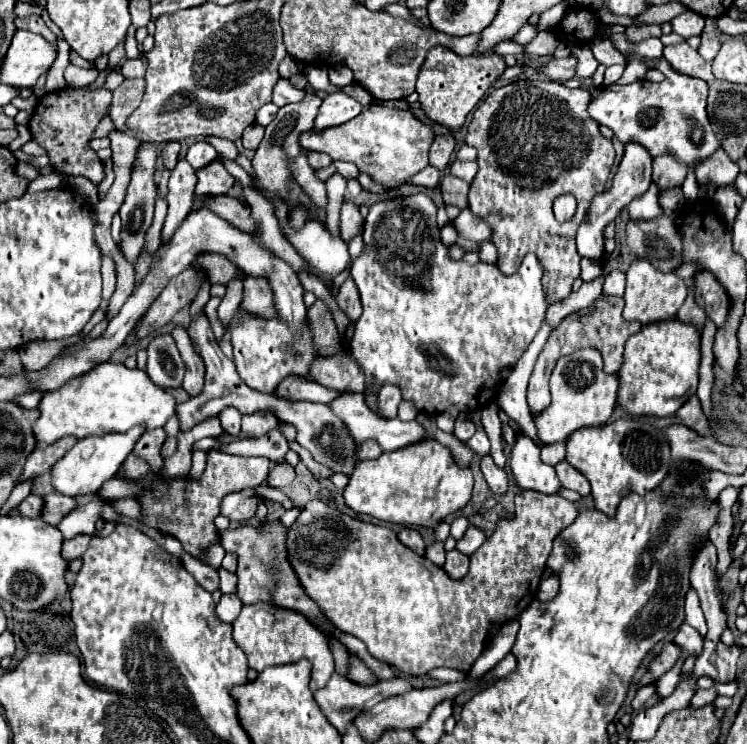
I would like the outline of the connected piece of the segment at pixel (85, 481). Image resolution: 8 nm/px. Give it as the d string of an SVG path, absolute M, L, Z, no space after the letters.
M133 427L127 433L111 433L111 435L105 435L105 437L79 439L77 445L53 465L53 469L51 469L53 489L57 493L69 495L69 497L97 493L101 489L101 485L119 471L121 463L127 459L127 455L131 453L135 441L141 435L143 435L143 427Z

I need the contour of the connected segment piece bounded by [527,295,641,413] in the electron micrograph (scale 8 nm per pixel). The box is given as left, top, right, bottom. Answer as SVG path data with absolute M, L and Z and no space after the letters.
M599 295L595 301L593 301L593 311L589 315L581 315L581 313L571 313L567 315L561 325L557 329L551 331L543 351L539 353L537 357L537 363L535 363L535 369L531 373L531 379L529 379L529 389L527 389L527 403L529 403L529 409L531 413L539 413L547 407L547 403L551 401L549 399L549 375L551 375L551 369L555 365L555 361L561 357L561 355L571 355L583 347L593 347L597 351L601 351L603 355L603 371L607 375L615 375L621 367L621 361L623 361L623 345L625 341L629 339L631 333L637 333L641 329L641 323L631 323L631 321L625 321L621 317L621 311L623 311L623 299L621 297L615 297L615 295Z

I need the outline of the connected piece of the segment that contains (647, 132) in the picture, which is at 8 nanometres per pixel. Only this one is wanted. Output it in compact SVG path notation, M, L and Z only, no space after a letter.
M663 56L658 59L656 69L665 75L665 81L635 81L629 85L603 87L599 97L589 103L589 115L599 125L607 125L621 143L643 143L653 157L671 153L685 165L707 159L721 145L707 117L707 83L677 73Z

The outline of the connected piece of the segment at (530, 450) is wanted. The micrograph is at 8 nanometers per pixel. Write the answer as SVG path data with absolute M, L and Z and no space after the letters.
M523 433L515 435L515 445L511 449L511 471L521 489L539 491L545 495L555 495L561 489L555 469L541 461L539 447Z

